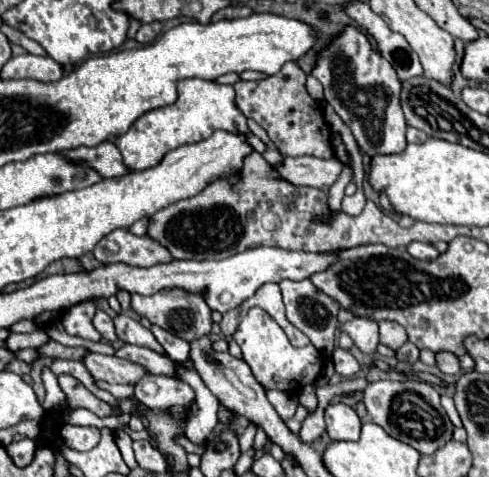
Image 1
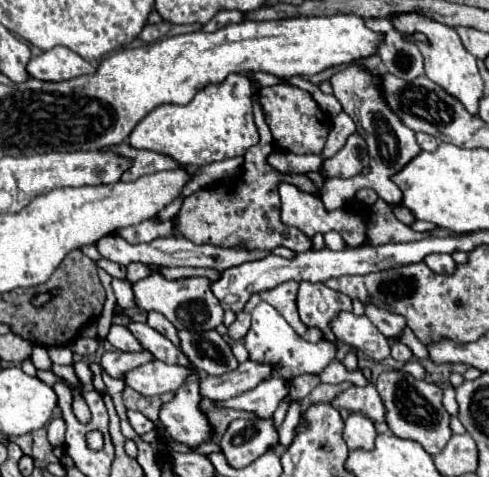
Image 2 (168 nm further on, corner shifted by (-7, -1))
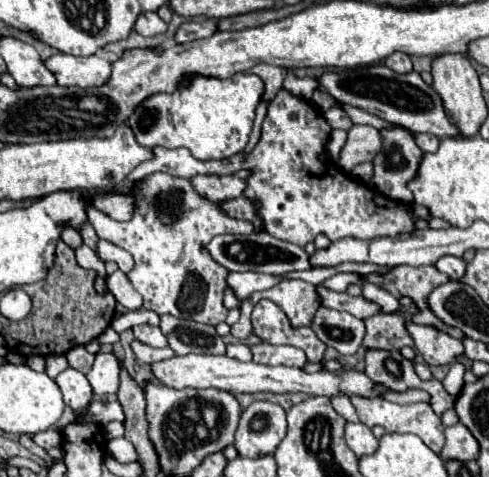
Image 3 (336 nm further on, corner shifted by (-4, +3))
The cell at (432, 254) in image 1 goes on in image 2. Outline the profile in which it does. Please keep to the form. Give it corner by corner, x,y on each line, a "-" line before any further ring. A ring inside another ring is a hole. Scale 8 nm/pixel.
429,254
425,260
423,260
433,272
439,272
439,274
451,274
455,270
455,262
449,254

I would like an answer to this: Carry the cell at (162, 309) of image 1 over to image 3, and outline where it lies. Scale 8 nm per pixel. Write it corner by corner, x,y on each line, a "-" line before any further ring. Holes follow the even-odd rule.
164,172
150,174
134,184
116,186
114,192
134,196
132,220
110,220
104,212
92,206
92,192
82,192
88,200
86,216
98,238
110,240
134,256
134,268
128,272
128,278
136,292
142,294
144,308
154,310
156,314
172,314
176,318
210,326
224,322
228,310
224,308
222,298
228,288
228,270
214,262
206,244
218,234
252,234
252,222
230,218
220,210
220,204
200,196
192,188
190,180

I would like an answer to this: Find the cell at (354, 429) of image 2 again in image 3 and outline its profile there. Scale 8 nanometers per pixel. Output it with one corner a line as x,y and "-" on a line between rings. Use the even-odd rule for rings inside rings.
362,422
346,424
346,442
348,442
348,448
358,458
374,454
378,450
378,440
374,438
372,430
368,426
364,426

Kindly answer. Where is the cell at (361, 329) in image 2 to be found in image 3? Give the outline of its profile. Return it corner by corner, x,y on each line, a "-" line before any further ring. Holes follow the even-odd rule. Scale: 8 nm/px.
324,306
316,310
310,328
326,346
336,348
340,354
356,354
366,332
362,320
348,312
338,312

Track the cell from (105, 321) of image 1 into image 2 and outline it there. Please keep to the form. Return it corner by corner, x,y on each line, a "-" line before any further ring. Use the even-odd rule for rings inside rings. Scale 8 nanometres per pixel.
111,324
111,330
109,330
107,340
109,340
115,348
119,348
119,350
127,350
127,352
139,352
139,350
143,350
141,344
135,340
135,336
133,336
125,326

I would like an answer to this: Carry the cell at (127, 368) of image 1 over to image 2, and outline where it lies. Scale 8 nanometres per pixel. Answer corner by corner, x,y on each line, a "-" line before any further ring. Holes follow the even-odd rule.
151,360
123,374
123,382
143,396
155,396
177,390
185,382
189,372
191,370
183,366
171,366
161,360

